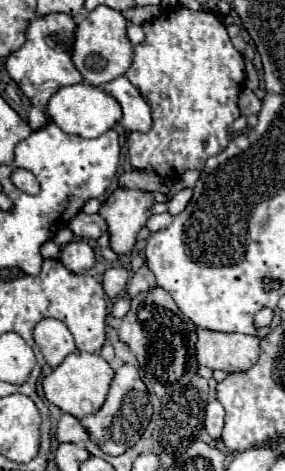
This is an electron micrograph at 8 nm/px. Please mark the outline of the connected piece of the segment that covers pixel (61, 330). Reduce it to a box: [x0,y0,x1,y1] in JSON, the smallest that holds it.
[35,320,75,368]

